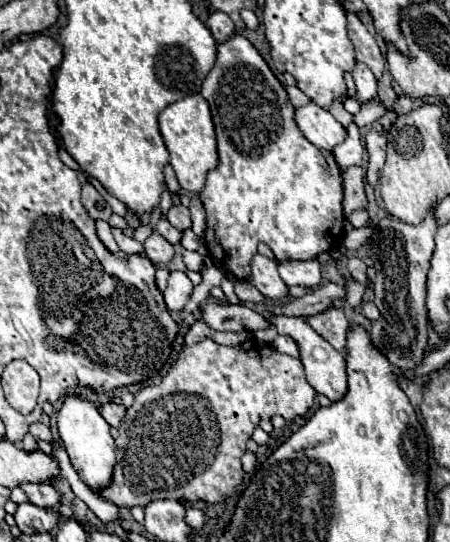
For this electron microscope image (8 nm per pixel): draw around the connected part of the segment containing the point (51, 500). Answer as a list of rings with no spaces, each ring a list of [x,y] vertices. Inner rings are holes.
[[[22,483],[22,489],[26,491],[30,503],[52,509],[60,503],[60,493],[50,483]]]

